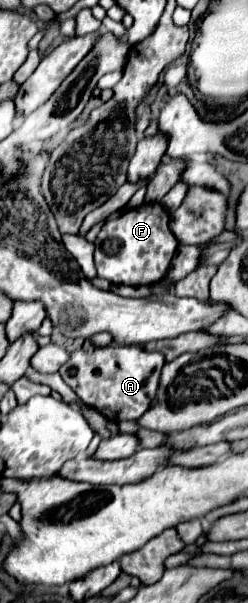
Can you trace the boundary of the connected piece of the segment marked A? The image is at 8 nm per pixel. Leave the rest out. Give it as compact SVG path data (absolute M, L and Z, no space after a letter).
M110 344L106 348L96 348L92 354L82 350L72 352L70 360L60 368L60 376L80 400L98 408L108 420L120 422L136 420L150 408L164 364L166 358L160 352L146 352L142 346Z

